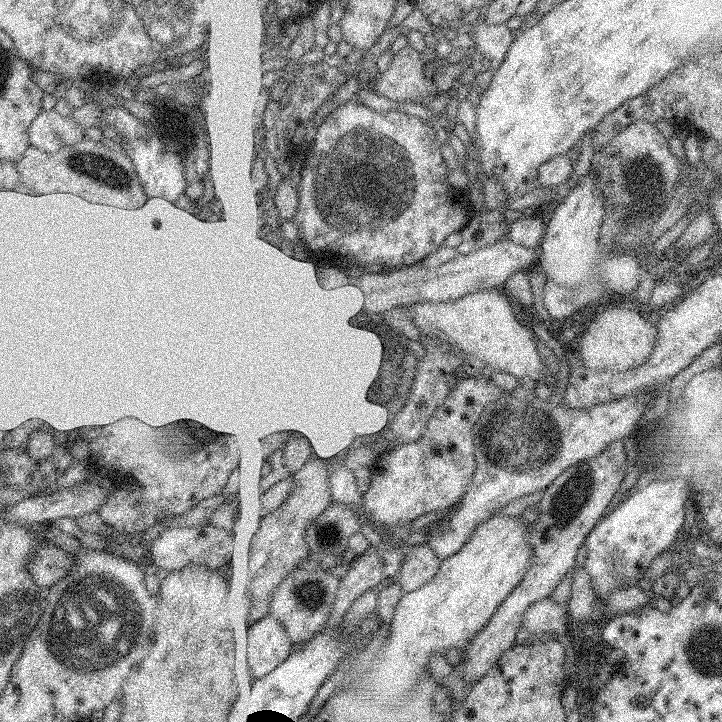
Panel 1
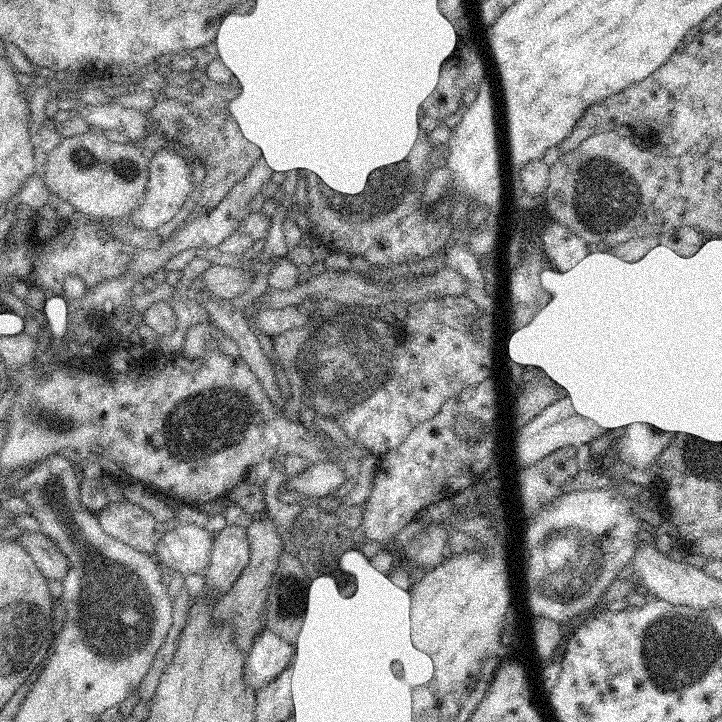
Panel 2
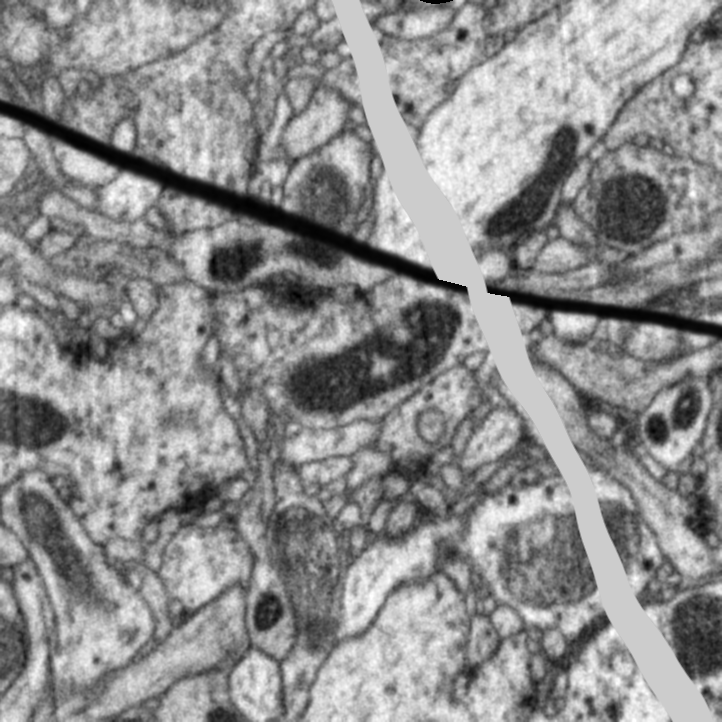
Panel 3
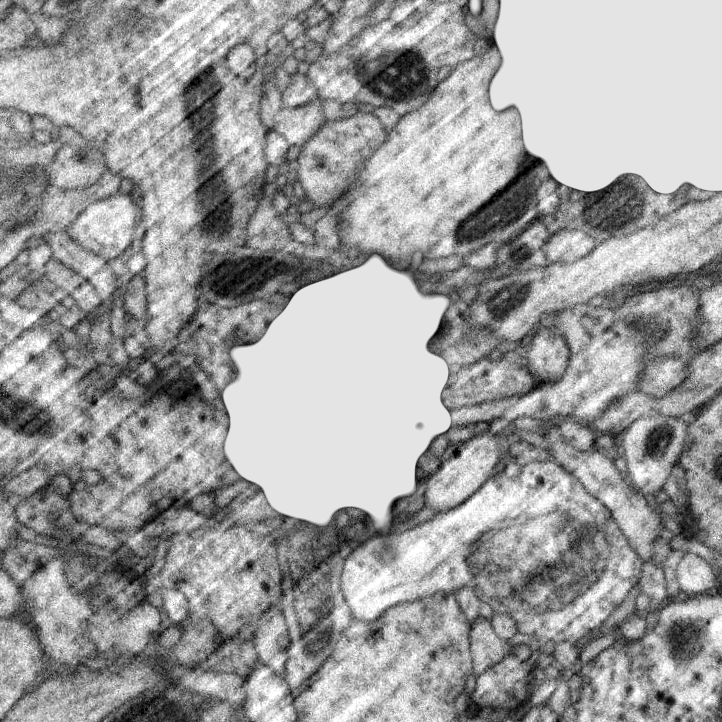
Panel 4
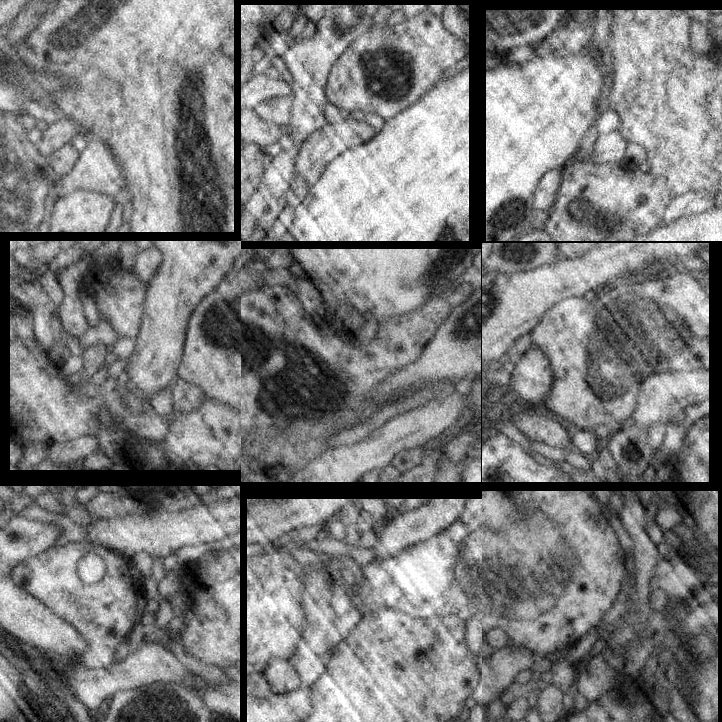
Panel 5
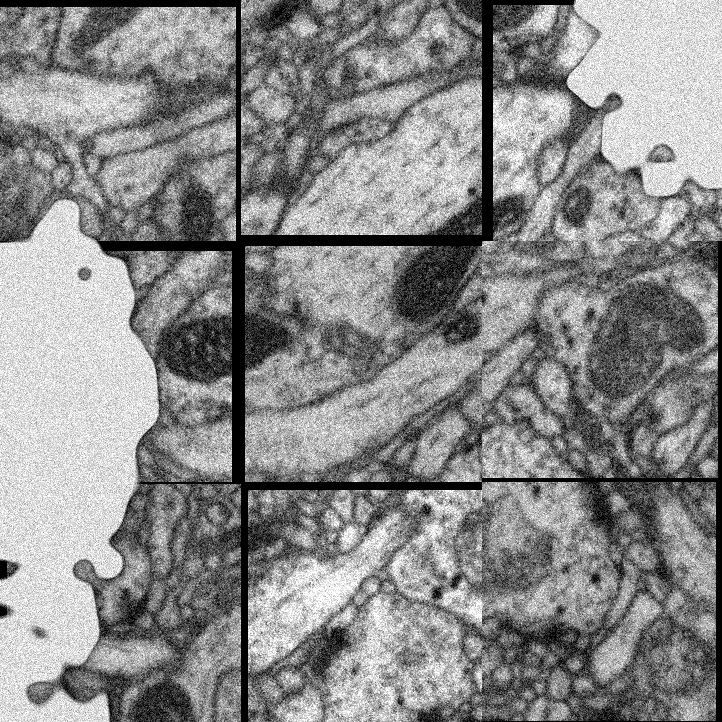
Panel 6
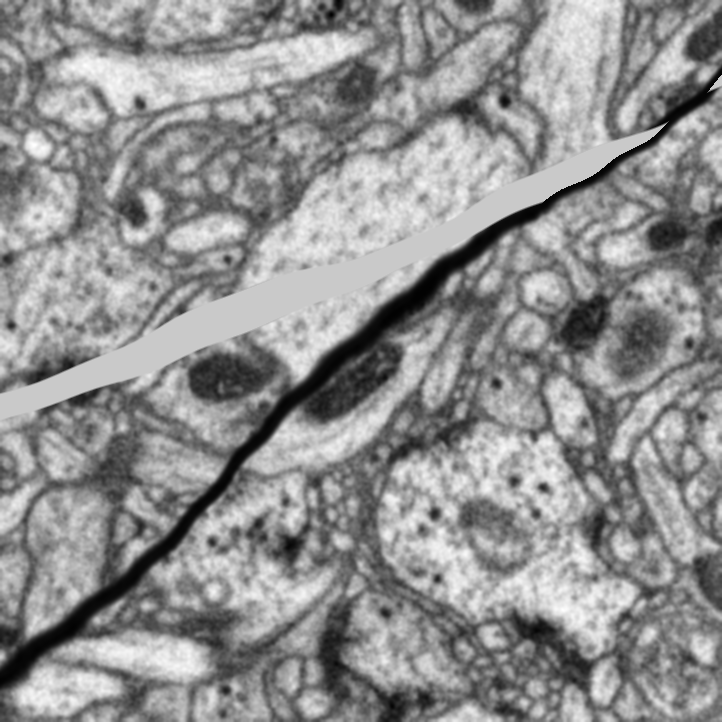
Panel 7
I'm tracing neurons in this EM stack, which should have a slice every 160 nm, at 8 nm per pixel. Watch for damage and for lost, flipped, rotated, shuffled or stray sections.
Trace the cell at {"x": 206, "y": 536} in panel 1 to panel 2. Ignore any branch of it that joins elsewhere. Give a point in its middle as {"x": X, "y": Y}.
{"x": 187, "y": 549}

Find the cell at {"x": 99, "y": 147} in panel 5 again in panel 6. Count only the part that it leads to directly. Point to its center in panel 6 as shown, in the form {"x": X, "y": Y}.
{"x": 129, "y": 180}

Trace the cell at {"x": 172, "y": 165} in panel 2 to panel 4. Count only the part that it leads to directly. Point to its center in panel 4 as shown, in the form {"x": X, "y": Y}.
{"x": 107, "y": 227}

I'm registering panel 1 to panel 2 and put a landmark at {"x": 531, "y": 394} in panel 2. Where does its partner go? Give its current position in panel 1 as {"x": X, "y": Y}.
{"x": 578, "y": 390}

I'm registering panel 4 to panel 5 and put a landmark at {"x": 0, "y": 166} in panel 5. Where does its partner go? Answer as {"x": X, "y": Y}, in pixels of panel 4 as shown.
{"x": 7, "y": 175}

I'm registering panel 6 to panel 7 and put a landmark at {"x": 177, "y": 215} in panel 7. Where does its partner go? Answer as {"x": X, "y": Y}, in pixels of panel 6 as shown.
{"x": 170, "y": 227}

